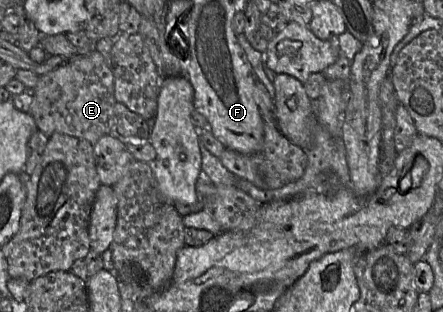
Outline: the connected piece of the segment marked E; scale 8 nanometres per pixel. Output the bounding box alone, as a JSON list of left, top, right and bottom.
[30,51,115,145]

